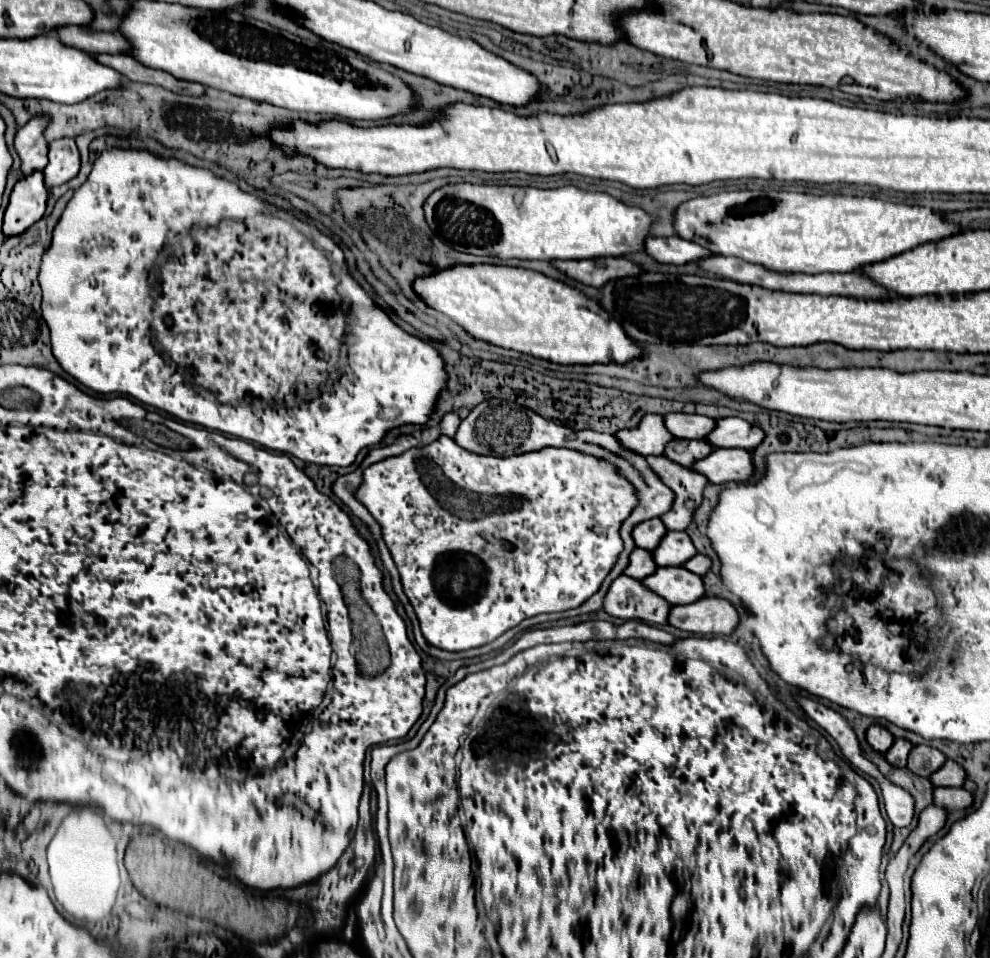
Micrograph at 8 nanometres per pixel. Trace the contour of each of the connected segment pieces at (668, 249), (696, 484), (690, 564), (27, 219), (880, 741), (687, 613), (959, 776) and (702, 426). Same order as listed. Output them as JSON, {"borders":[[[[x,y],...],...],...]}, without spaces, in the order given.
{"borders":[[[[648,236],[644,240],[644,252],[664,264],[686,264],[710,256],[710,252],[704,250],[702,246],[682,240],[678,236],[670,236],[670,238]]],[[[664,454],[646,460],[652,466],[652,470],[662,478],[662,482],[670,486],[676,494],[674,506],[662,516],[662,522],[668,530],[686,530],[692,522],[696,508],[702,504],[702,492],[708,484],[708,478],[696,474],[686,466],[676,466],[676,462],[668,462]]],[[[696,554],[692,560],[688,560],[684,564],[684,568],[688,568],[690,572],[694,572],[698,576],[704,576],[710,570],[710,566],[712,566],[712,560],[706,554]]],[[[34,172],[22,178],[10,196],[10,204],[4,212],[2,232],[4,236],[18,236],[28,230],[34,222],[38,222],[46,208],[48,190],[42,180],[42,172]]],[[[872,724],[870,728],[868,728],[868,732],[866,732],[866,738],[868,738],[868,742],[872,744],[872,748],[874,750],[878,750],[878,752],[886,752],[890,746],[892,746],[892,742],[894,742],[894,736],[884,728],[884,726],[880,726],[880,724]]],[[[704,596],[686,606],[672,606],[668,622],[694,634],[732,634],[740,616],[730,600]]],[[[946,760],[946,764],[934,772],[930,780],[934,786],[962,786],[966,780],[966,770],[958,762]]],[[[666,414],[664,416],[666,428],[674,434],[674,438],[706,438],[712,432],[712,426],[716,426],[714,418],[700,416],[700,414]]]]}

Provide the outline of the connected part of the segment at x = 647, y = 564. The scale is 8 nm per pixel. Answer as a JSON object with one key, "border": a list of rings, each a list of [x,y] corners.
{"border":[[[636,548],[636,550],[632,552],[632,556],[630,556],[630,564],[628,564],[628,568],[624,570],[624,574],[632,576],[632,578],[636,578],[636,580],[644,580],[648,574],[656,572],[656,568],[658,568],[658,566],[656,566],[656,562],[652,562],[652,552]]]}

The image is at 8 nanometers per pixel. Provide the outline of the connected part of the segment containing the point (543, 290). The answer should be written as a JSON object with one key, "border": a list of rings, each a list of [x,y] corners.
{"border":[[[502,264],[450,266],[440,274],[416,278],[412,288],[428,308],[446,314],[470,336],[500,348],[556,364],[628,362],[642,356],[640,346],[626,336],[622,326],[596,300],[534,270]]]}

